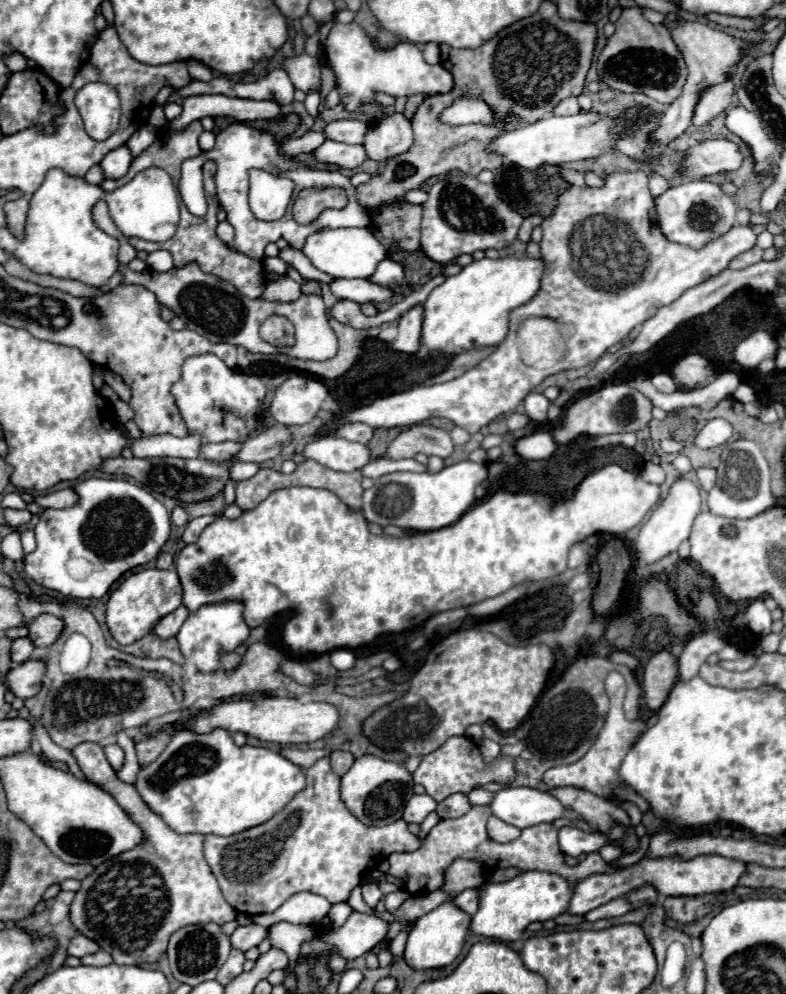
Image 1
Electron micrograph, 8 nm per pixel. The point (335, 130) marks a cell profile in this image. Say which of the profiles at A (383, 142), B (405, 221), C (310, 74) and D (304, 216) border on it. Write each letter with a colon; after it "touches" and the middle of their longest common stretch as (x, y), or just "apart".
A: touches (365, 133)
B: apart
C: apart
D: apart

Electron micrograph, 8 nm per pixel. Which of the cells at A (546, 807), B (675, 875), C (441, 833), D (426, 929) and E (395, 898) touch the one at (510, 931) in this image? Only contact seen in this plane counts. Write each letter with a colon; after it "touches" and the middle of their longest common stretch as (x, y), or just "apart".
A: apart
B: touches (569, 898)
C: touches (549, 872)
D: touches (469, 924)
E: apart

